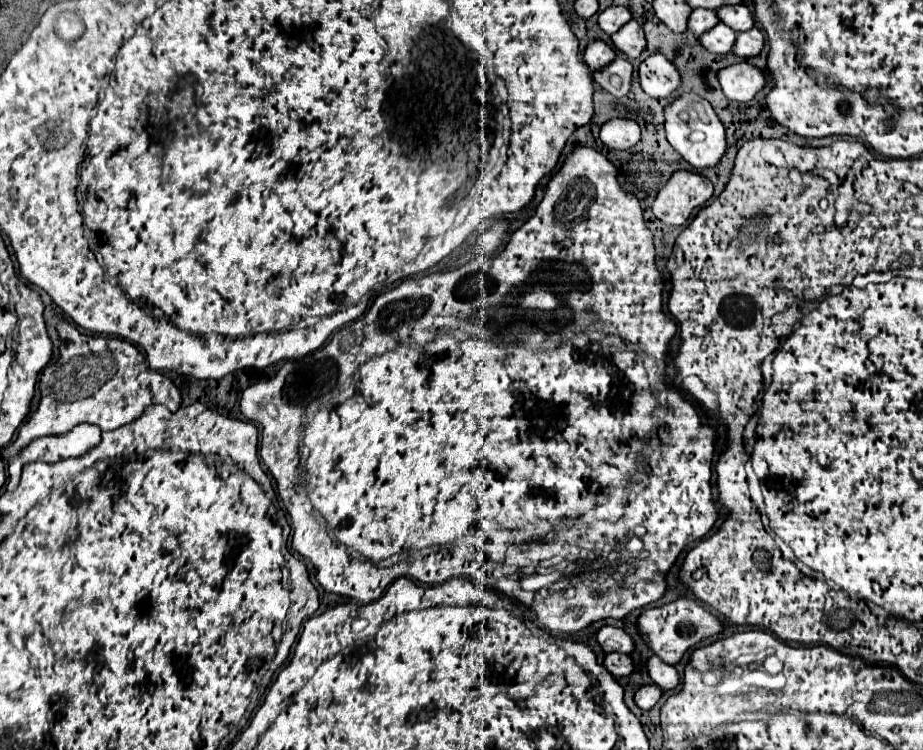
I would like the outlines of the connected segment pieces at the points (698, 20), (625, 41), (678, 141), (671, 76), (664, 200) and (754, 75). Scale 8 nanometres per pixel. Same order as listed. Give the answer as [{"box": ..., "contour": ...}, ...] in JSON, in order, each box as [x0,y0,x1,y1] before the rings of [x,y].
[{"box":[687,8,719,36],"contour":[[[695,8],[695,10],[691,10],[691,14],[689,14],[687,30],[691,30],[695,36],[699,36],[699,34],[707,32],[709,28],[713,28],[717,22],[719,22],[719,18],[717,18],[715,12],[703,10],[703,8]]]},{"box":[611,20,645,58],"contour":[[[637,20],[627,22],[621,30],[617,30],[611,36],[615,48],[623,52],[627,58],[639,58],[639,54],[645,50],[645,34]]]},{"box":[665,92,727,168],"contour":[[[693,92],[681,94],[681,96],[677,96],[673,102],[669,102],[665,106],[665,132],[667,132],[669,144],[693,168],[715,166],[719,162],[719,158],[723,156],[725,148],[727,148],[725,128],[719,122],[715,110],[711,108],[711,104],[705,98],[701,98],[701,96],[693,94]]]},{"box":[639,54,679,98],"contour":[[[651,54],[639,64],[639,82],[649,96],[667,98],[679,86],[679,72],[663,54]]]},{"box":[651,170,713,226],"contour":[[[675,170],[667,186],[663,186],[651,206],[653,214],[669,224],[683,226],[691,212],[713,196],[713,184],[699,172]]]},{"box":[717,62,765,102],"contour":[[[747,62],[719,70],[717,80],[727,100],[737,100],[737,102],[749,102],[765,86],[763,70]]]}]

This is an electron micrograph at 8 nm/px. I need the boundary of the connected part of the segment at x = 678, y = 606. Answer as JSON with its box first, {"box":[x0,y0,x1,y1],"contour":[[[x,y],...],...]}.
{"box":[637,598,721,664],"contour":[[[679,598],[671,604],[665,606],[655,606],[655,608],[647,608],[643,610],[643,614],[637,618],[637,628],[641,638],[645,640],[645,644],[667,664],[677,664],[681,660],[681,656],[695,646],[697,642],[701,642],[707,636],[719,634],[721,632],[721,622],[707,612],[705,608],[697,606],[695,600],[689,598]]]}

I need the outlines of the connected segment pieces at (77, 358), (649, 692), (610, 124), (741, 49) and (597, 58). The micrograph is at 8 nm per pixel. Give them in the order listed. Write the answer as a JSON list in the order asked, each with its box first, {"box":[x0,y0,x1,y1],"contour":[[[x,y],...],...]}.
[{"box":[3,322,181,458],"contour":[[[71,322],[59,324],[57,334],[61,338],[59,360],[43,370],[39,406],[19,430],[15,444],[3,448],[5,458],[15,456],[33,438],[65,434],[65,430],[81,422],[95,424],[101,430],[113,430],[135,420],[151,404],[163,404],[171,412],[179,408],[181,396],[175,384],[159,372],[151,372],[143,354],[127,340],[83,334]]]},{"box":[635,684,661,710],"contour":[[[643,684],[639,686],[639,690],[635,692],[635,704],[641,708],[641,710],[651,710],[657,700],[661,698],[661,688],[655,686],[655,684]]]},{"box":[599,118,641,150],"contour":[[[611,118],[601,126],[601,136],[599,136],[605,146],[615,148],[615,150],[627,150],[633,144],[639,142],[641,130],[637,122],[627,120],[627,118]]]},{"box":[733,28,763,58],"contour":[[[759,28],[737,32],[733,54],[741,58],[753,58],[761,52],[761,48],[763,48],[763,32]]]},{"box":[583,38,615,70],"contour":[[[599,38],[591,40],[591,42],[587,44],[585,52],[583,52],[583,60],[585,60],[585,64],[587,64],[591,70],[603,68],[603,64],[611,62],[613,58],[615,58],[613,48],[609,48],[609,46],[607,46],[603,40],[599,40]]]}]

